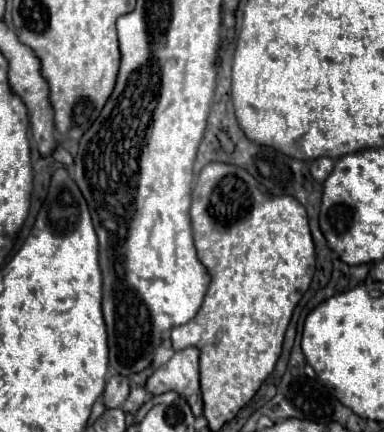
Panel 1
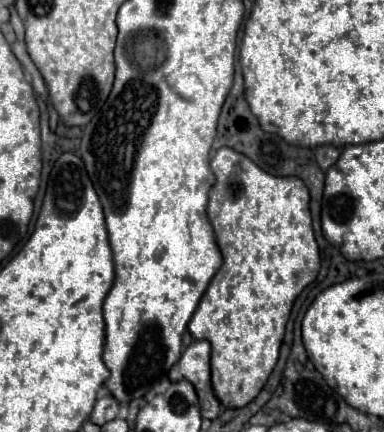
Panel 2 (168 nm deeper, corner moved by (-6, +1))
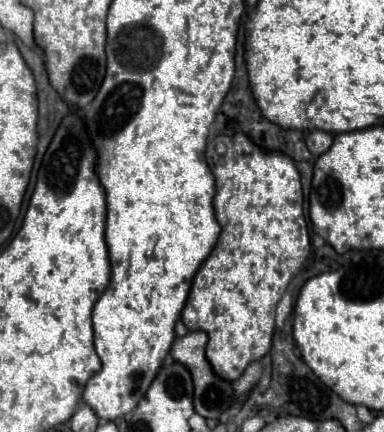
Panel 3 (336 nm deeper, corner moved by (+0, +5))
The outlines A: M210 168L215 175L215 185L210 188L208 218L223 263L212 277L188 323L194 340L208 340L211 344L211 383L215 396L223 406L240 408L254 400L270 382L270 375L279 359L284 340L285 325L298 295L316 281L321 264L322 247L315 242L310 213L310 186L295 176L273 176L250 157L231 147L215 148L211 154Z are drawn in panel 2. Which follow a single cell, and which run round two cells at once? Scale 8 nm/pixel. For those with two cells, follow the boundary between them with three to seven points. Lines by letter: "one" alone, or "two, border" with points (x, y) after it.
A: one

